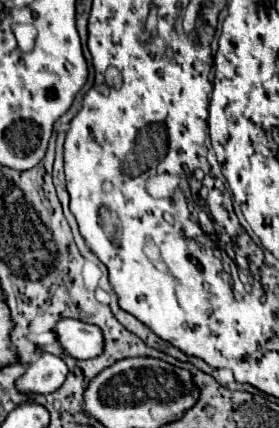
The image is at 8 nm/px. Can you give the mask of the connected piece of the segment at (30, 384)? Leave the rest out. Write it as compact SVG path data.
M43 352L37 362L33 362L27 372L17 380L17 388L21 392L39 392L49 394L55 392L67 378L67 364L49 352Z

